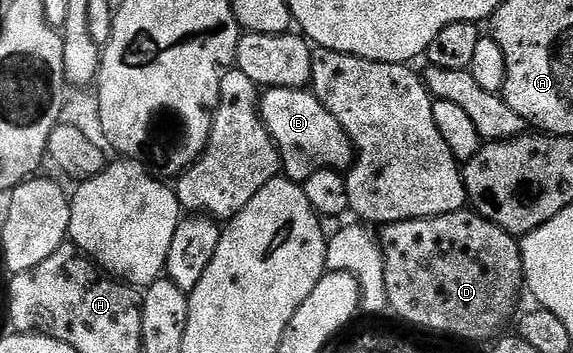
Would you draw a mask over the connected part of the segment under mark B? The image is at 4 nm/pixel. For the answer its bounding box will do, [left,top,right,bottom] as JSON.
[260,88,354,183]

